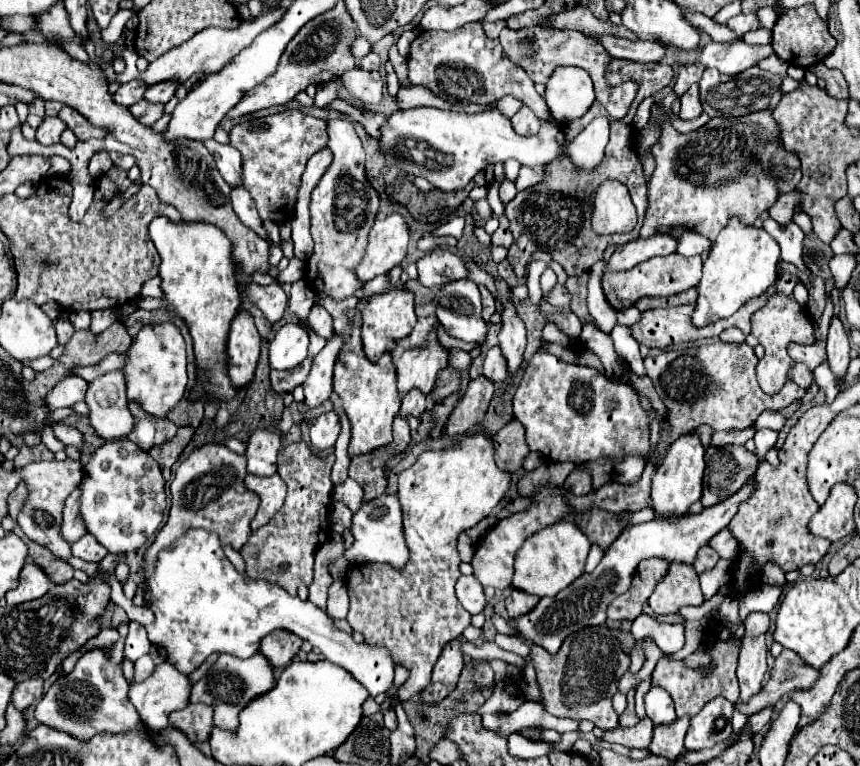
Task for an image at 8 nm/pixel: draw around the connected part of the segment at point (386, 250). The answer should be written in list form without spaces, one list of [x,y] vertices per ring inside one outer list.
[[[393,213],[383,221],[375,221],[369,231],[369,243],[361,263],[355,267],[355,275],[361,283],[371,281],[377,275],[389,273],[407,255],[409,227],[403,215]]]

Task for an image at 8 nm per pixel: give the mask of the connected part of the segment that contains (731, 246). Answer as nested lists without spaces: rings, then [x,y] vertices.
[[[731,219],[727,229],[723,229],[711,245],[709,257],[703,263],[703,277],[697,285],[697,301],[691,323],[695,327],[711,325],[733,315],[749,299],[763,295],[777,279],[777,263],[779,245],[763,229],[743,225],[739,219]]]

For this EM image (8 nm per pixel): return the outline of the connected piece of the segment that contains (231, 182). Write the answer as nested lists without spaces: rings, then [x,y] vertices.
[[[209,139],[205,143],[205,147],[213,155],[213,159],[217,163],[217,171],[227,181],[227,185],[231,189],[243,185],[243,179],[241,179],[243,171],[241,171],[241,155],[239,155],[239,151],[235,147],[231,147],[231,145],[221,145],[215,139]]]

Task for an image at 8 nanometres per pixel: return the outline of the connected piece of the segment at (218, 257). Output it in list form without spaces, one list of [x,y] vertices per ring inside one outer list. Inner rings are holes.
[[[155,217],[151,221],[149,237],[161,255],[159,275],[163,279],[165,299],[171,303],[171,309],[177,311],[177,315],[187,321],[193,337],[197,371],[201,375],[201,383],[195,387],[193,397],[205,395],[215,397],[219,401],[233,399],[239,391],[231,391],[231,385],[227,383],[225,375],[227,333],[241,305],[237,271],[231,255],[233,243],[225,237],[225,233],[219,227],[211,223],[201,221],[173,223],[167,217]]]

